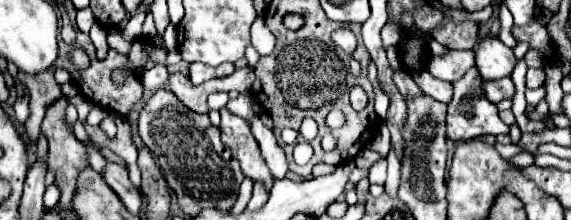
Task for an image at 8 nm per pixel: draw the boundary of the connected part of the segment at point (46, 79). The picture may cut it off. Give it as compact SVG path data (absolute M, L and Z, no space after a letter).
M18 71L18 79L26 85L30 93L30 117L26 119L24 127L30 139L38 139L40 123L44 119L44 111L50 103L58 101L62 97L62 89L54 79L54 73L42 71L42 75L26 75L24 71Z

